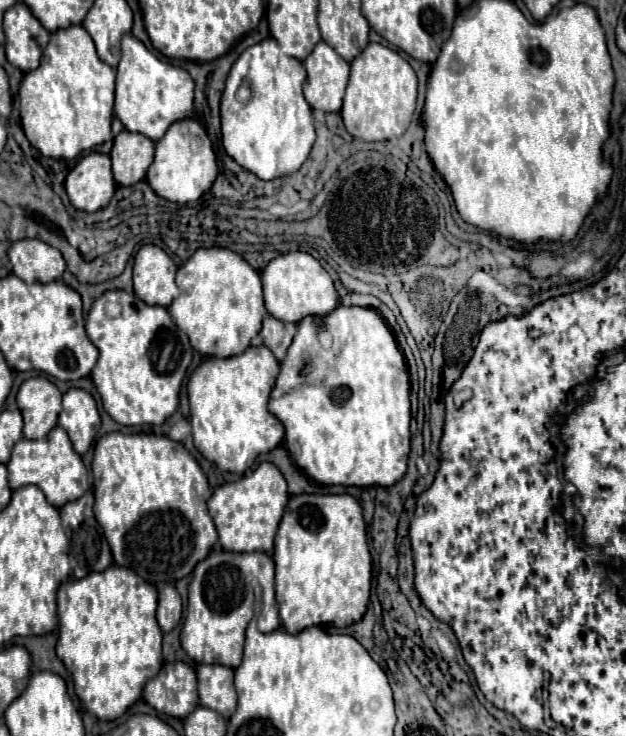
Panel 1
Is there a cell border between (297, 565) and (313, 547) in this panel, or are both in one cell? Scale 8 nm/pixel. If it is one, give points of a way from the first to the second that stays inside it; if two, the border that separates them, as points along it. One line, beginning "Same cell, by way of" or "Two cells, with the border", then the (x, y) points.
Same cell, by way of (305, 557)

